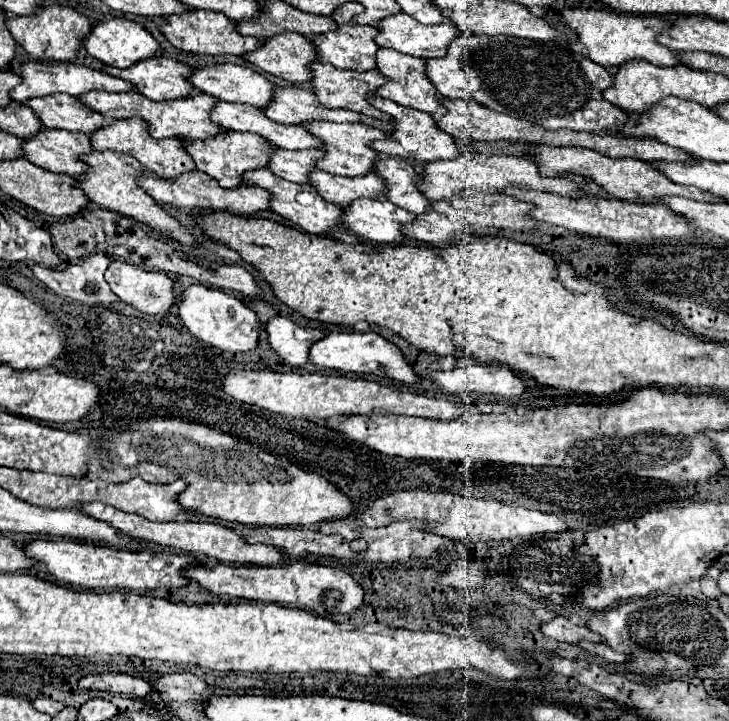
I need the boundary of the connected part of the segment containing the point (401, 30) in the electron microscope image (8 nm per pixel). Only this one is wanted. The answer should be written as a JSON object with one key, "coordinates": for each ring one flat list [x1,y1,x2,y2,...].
{"coordinates":[[408,13,386,17,384,21,380,21,378,29,380,33,376,37,376,43,380,47,396,49,400,53,424,59,444,57,452,39,456,39,462,33,458,27,452,27,452,23,442,25,416,23,416,19,412,19]]}

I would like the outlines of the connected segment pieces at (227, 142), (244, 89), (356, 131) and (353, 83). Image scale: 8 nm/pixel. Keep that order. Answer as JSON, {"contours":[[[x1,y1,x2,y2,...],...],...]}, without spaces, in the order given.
{"contours":[[[230,131,226,135,218,135,214,139,204,139,204,141,192,141,188,145,188,153,192,155,196,167,210,177,214,177,222,187,234,189,242,187,244,183,244,171,250,169,264,169,268,167,268,155,276,151,278,147,272,147,266,139,260,139,260,135,248,135,248,133,238,133]],[[214,65,198,67,190,79,196,89,214,95,218,99,258,99,258,101,230,101,230,103,250,103,254,107,264,107,272,101,272,91,276,85,262,73,242,67,242,65]],[[314,121,304,125,312,135,322,139,324,145,324,159,318,161,316,167,322,171,334,173,334,175,344,175,344,177,358,177,364,173,374,173,374,165,380,161,378,153,372,149,372,143,378,139,388,139,388,133,362,125,362,123,328,123,328,121]],[[318,61,312,63,310,67,314,71,314,79,312,79,314,93,316,93,318,101,324,103,326,107,332,107,332,109,350,109,350,111,358,111,358,113,370,115,374,119,392,121,390,115,384,115,382,111,378,111,376,107,372,107,368,103,368,99,374,97,376,91,386,83,386,75,380,75,378,69,366,71,366,73,358,73,358,71,346,71,346,69,338,69,338,67,332,67,332,65,324,65,324,63,318,63]]]}

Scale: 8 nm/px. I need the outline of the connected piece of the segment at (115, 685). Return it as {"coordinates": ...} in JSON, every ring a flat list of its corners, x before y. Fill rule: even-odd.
{"coordinates":[[106,673,106,675,86,675,80,681,82,689,88,691,108,691,116,695,130,695,130,697,146,697,150,693,148,681,140,677,120,675,120,673]]}

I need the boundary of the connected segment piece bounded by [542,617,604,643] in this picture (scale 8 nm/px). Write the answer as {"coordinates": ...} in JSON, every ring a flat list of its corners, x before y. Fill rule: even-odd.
{"coordinates":[[554,617,550,623,542,625,542,633,546,637,552,637,556,641,564,641,564,643,578,643,582,639,586,641,594,641,594,643,602,643,604,639,600,639,600,635,588,631,588,627,580,627,574,625,570,619,566,617]]}

